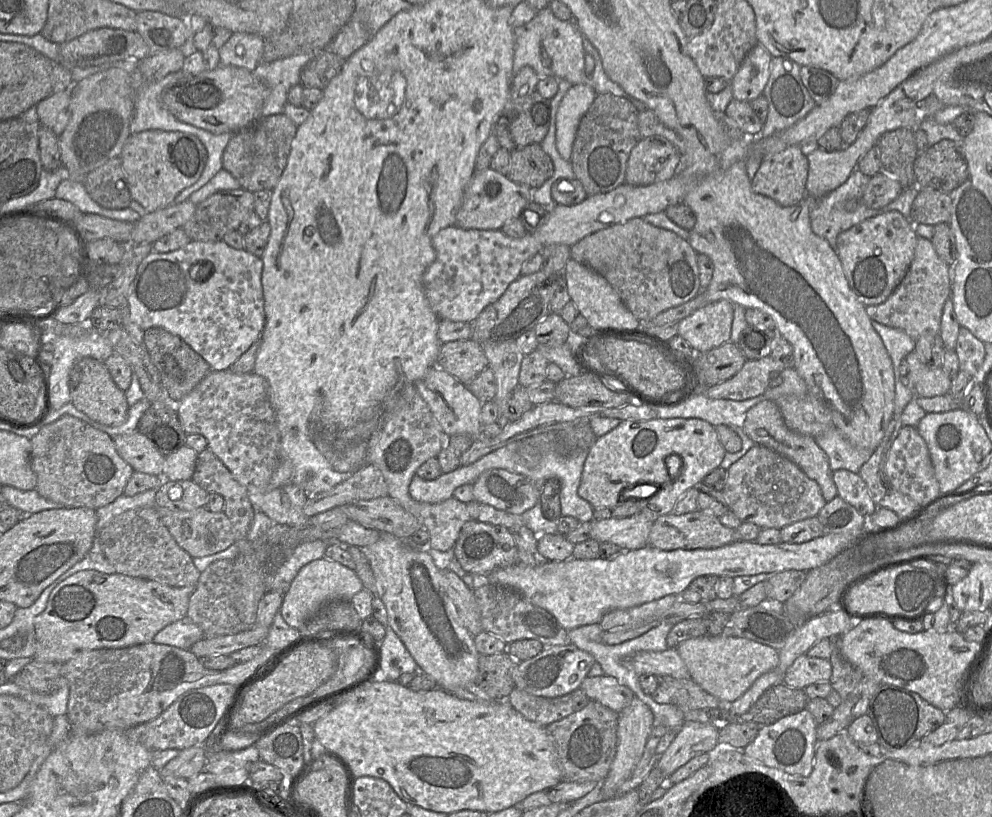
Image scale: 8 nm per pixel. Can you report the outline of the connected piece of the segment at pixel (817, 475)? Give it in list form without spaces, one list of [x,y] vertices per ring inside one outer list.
[[[764,400],[751,407],[746,413],[743,431],[755,445],[769,448],[795,463],[810,479],[817,482],[826,502],[831,501],[838,495],[836,485],[832,479],[833,471],[830,469],[826,453],[811,436],[790,430],[785,425],[782,414],[775,402]]]

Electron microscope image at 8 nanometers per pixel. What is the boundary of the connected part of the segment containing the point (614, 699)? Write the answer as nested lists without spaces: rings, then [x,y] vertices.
[[[587,676],[581,686],[590,700],[598,701],[620,713],[634,699],[634,692],[612,676]]]

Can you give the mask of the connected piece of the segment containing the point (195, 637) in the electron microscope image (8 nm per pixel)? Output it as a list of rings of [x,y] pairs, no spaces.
[[[186,617],[160,630],[153,638],[153,643],[190,650],[196,642],[203,638],[202,630]]]

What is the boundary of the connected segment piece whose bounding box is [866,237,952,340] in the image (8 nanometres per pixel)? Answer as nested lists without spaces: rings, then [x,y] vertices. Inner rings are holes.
[[[918,237],[913,261],[894,292],[878,305],[866,306],[871,320],[900,329],[913,340],[922,335],[938,336],[944,304],[951,297],[952,268],[936,253],[932,242]]]

